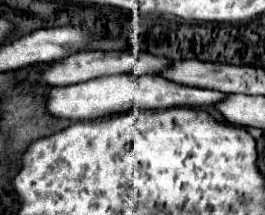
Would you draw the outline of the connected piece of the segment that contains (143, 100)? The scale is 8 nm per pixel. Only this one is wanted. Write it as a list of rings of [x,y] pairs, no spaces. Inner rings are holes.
[[[119,74],[119,76],[105,76],[95,78],[89,82],[71,84],[65,88],[51,88],[47,96],[47,110],[59,118],[73,118],[73,120],[95,120],[109,114],[129,112],[131,108],[141,110],[161,110],[173,106],[199,106],[209,108],[225,100],[227,94],[215,90],[193,88],[185,84],[177,84],[173,80],[165,80],[161,76],[133,76],[133,74]]]

